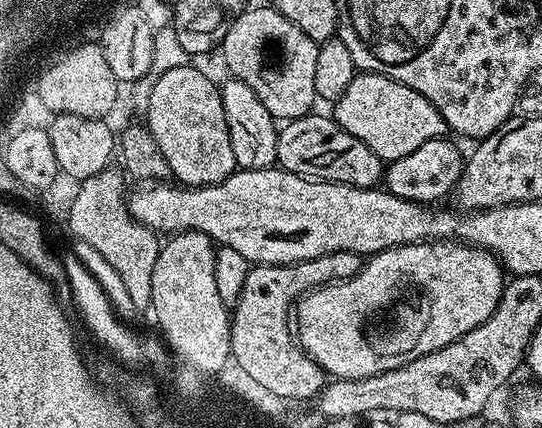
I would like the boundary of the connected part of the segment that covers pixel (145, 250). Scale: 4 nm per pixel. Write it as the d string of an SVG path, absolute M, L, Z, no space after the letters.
M108 166L80 181L80 189L67 214L65 226L79 239L80 245L88 244L101 252L105 261L117 270L125 282L137 308L143 310L151 303L151 275L157 263L161 240L150 228L132 218L127 208L127 196L123 192L124 173L119 170L114 172L113 169Z

